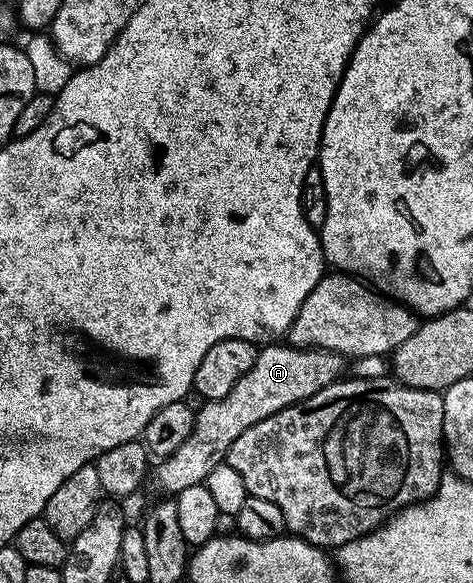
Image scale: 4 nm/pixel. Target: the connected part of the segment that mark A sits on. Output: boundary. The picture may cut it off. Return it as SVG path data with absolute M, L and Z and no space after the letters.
M289 344L263 345L258 350L252 368L244 372L240 380L236 380L228 396L220 400L203 401L202 407L197 407L192 436L188 436L188 440L184 440L176 452L153 467L152 482L154 478L155 484L166 496L177 496L184 492L184 488L192 488L192 484L205 483L208 472L225 462L228 448L232 448L232 443L247 428L252 428L252 424L260 424L260 420L268 420L268 416L284 408L299 405L304 399L339 381L343 374L343 355L331 350L299 348Z

